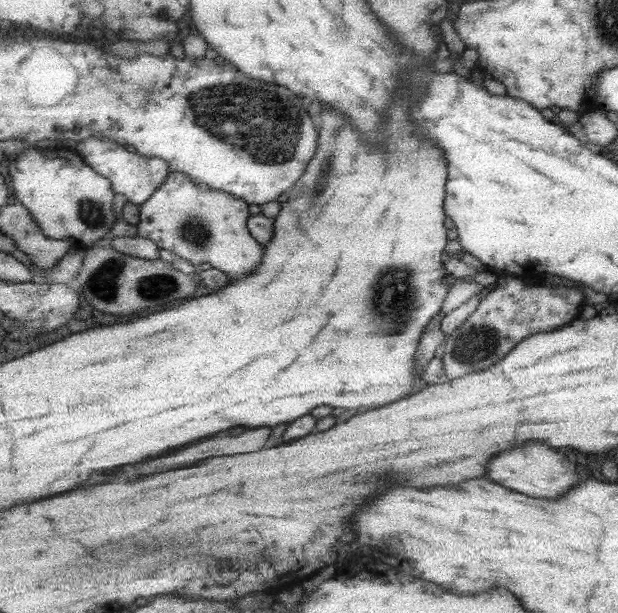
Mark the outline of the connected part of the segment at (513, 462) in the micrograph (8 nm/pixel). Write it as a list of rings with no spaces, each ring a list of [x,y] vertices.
[[[530,443],[526,445],[526,449],[514,449],[512,453],[502,453],[498,455],[492,463],[490,463],[490,479],[494,479],[496,483],[502,483],[504,487],[510,487],[514,491],[522,491],[526,495],[534,495],[534,497],[548,497],[548,499],[556,499],[566,495],[572,487],[576,487],[580,483],[580,475],[578,475],[578,465],[572,463],[568,459],[568,465],[562,465],[564,455],[554,451],[548,445],[542,443]]]

